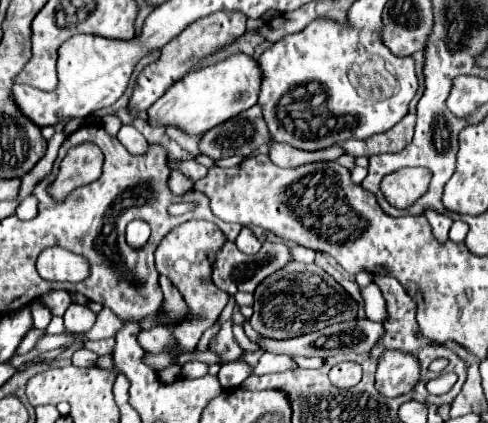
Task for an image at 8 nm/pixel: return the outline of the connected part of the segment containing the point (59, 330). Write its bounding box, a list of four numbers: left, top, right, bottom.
[44,317,78,339]

